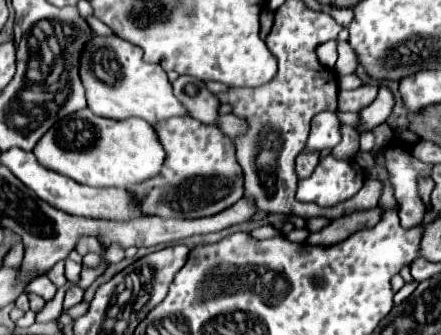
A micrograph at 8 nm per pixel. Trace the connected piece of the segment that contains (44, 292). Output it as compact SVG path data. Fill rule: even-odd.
M39 276L31 284L27 284L27 288L25 288L25 294L37 294L43 300L51 300L55 296L55 292L57 292L57 288L53 286L53 282L47 276Z

